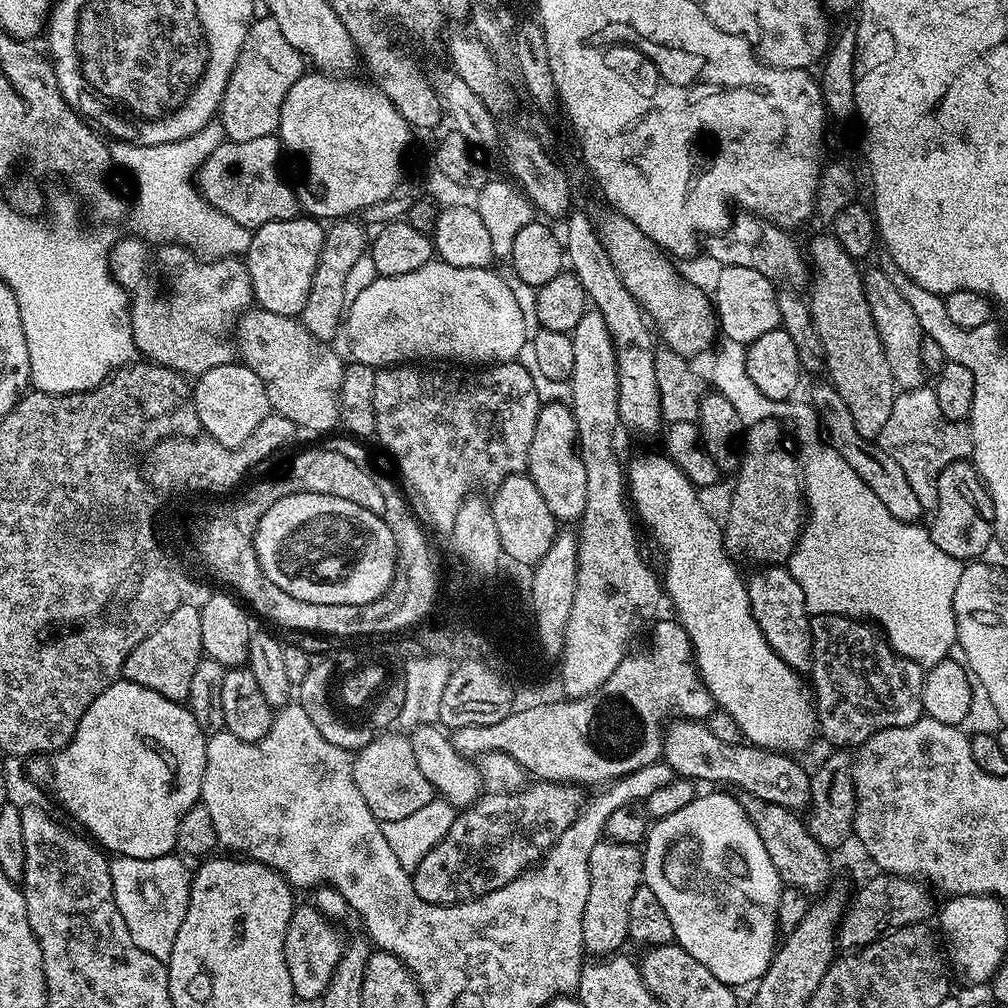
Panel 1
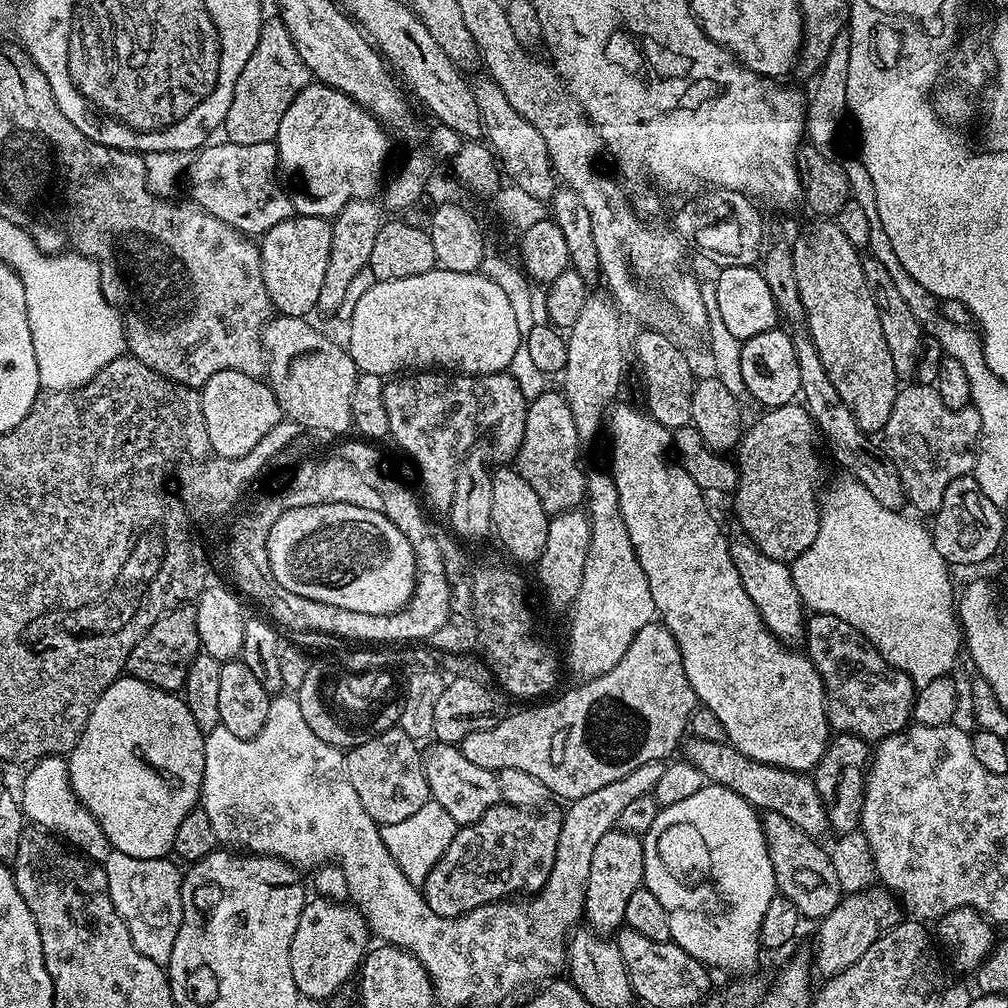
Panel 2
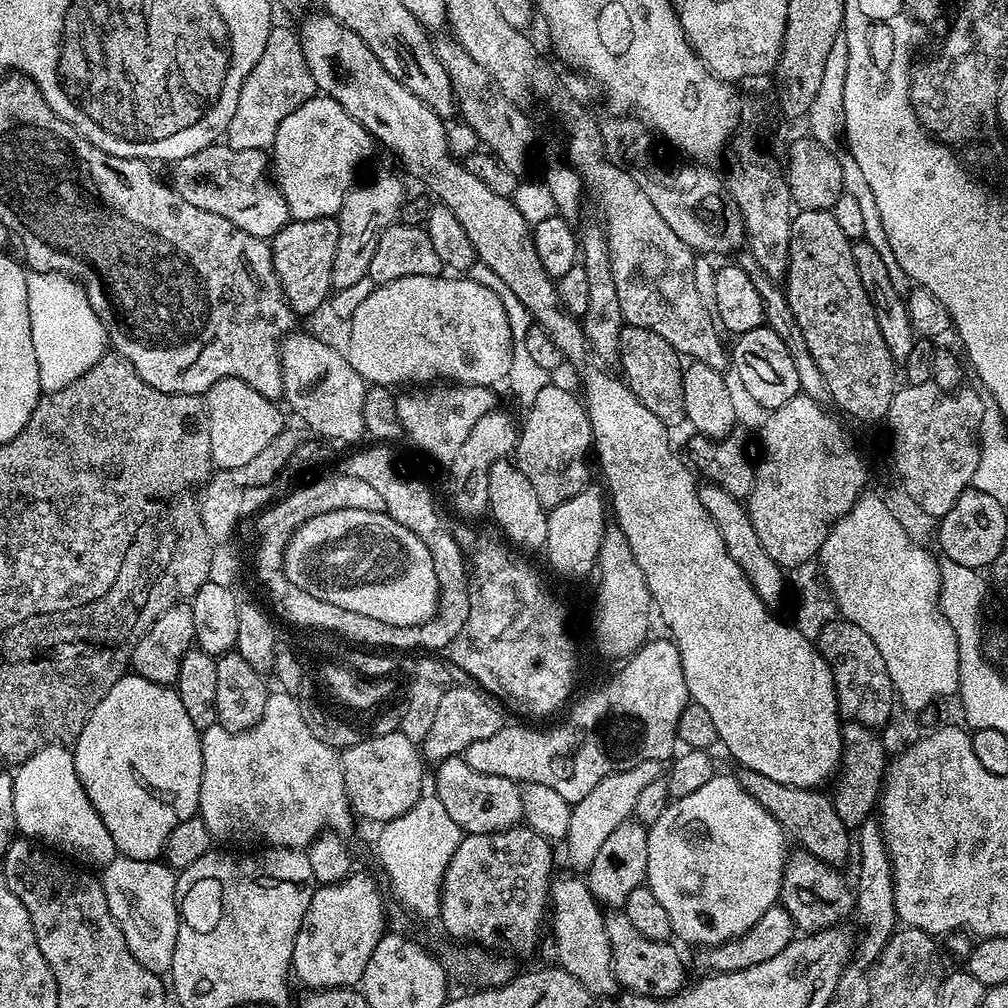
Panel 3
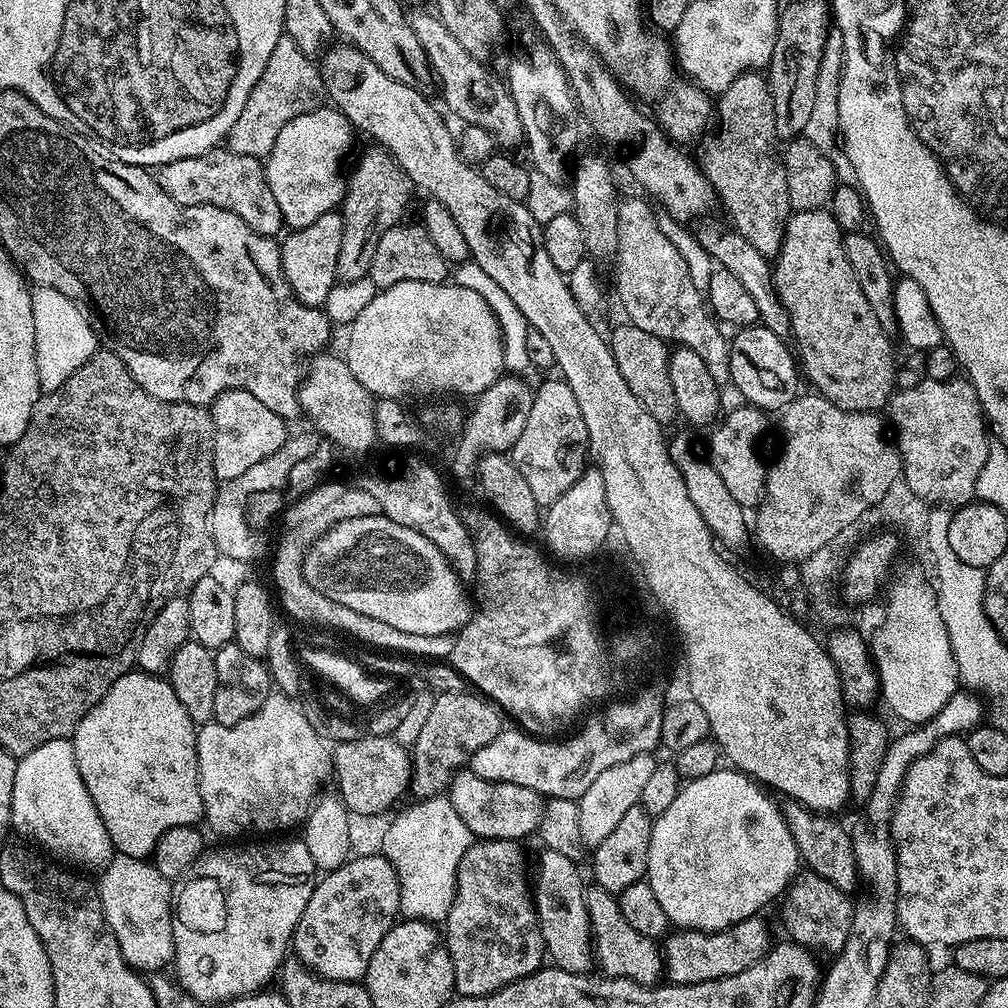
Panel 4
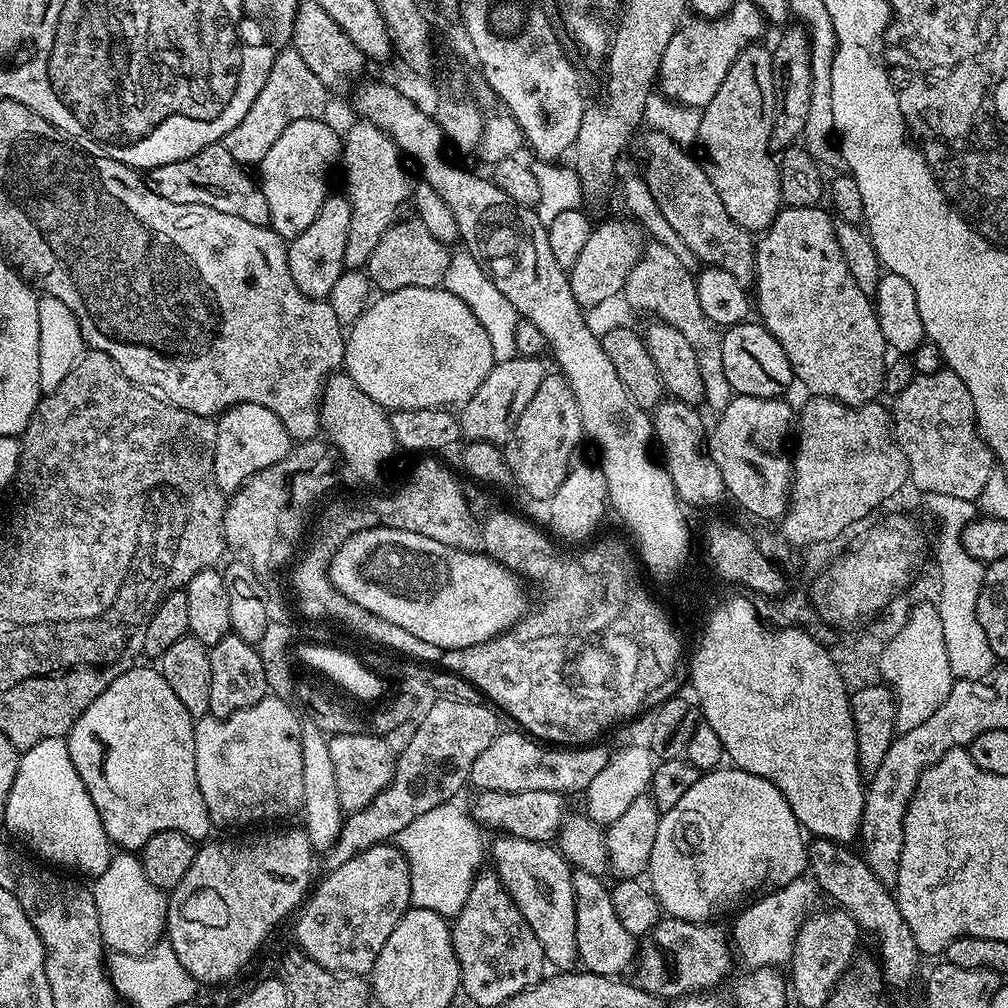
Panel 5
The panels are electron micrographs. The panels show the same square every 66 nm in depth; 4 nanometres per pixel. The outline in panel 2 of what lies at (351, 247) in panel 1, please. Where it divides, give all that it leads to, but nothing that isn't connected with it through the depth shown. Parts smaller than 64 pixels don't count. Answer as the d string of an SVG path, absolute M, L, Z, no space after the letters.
M369 198L351 200L331 221L330 262L326 266L326 278L322 281L322 294L318 294L318 308L321 313L338 312L349 283L357 277L360 270L368 267L370 254L374 250L374 241L378 238L378 230L384 225L385 219L384 208L375 199Z

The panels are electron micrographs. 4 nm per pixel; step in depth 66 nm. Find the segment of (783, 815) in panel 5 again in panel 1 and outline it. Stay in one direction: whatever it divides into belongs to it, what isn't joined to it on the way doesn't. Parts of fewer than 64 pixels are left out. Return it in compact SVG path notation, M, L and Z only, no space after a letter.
M708 790L705 796L697 795L682 810L659 817L649 827L642 845L643 887L654 890L659 904L666 909L670 926L674 926L675 943L682 945L686 954L698 958L718 982L752 986L764 977L778 947L776 919L782 881L743 803L727 794L732 795L724 790Z

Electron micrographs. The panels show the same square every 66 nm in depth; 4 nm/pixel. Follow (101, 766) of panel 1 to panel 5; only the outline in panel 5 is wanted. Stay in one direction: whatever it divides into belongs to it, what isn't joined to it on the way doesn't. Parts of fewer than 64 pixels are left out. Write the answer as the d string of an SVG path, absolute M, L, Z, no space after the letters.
M133 666L126 674L114 678L114 682L86 706L78 722L74 722L66 737L70 762L74 762L74 770L78 770L78 778L82 778L82 786L86 786L86 794L90 794L90 802L94 802L94 810L98 810L98 818L102 818L109 841L117 849L139 850L154 834L166 830L180 832L193 842L207 841L208 831L213 831L214 825L196 777L194 718L155 667L140 667Z

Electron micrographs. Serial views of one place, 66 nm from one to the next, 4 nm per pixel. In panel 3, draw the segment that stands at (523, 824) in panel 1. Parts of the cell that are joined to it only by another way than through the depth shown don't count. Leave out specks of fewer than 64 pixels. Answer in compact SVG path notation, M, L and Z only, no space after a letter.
M517 826L507 828L501 832L491 832L490 834L474 834L473 836L465 835L461 839L458 850L454 850L454 858L450 858L450 864L446 866L446 874L442 878L442 886L440 887L440 915L439 923L444 923L444 928L456 940L481 940L483 947L488 950L496 950L492 948L501 948L504 952L513 952L516 956L528 955L536 946L538 940L538 932L540 930L540 922L545 921L546 905L550 900L550 883L554 878L552 872L552 848L553 845L542 834L538 834L527 826Z

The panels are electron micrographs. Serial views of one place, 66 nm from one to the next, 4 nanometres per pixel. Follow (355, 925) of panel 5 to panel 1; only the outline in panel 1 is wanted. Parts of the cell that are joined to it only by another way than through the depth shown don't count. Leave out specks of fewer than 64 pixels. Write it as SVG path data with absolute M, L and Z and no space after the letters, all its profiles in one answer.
M312 902L293 907L290 926L286 930L286 970L290 970L290 982L294 982L297 1001L319 1001L326 990L338 962L344 954L345 937L340 937L339 927L333 926Z

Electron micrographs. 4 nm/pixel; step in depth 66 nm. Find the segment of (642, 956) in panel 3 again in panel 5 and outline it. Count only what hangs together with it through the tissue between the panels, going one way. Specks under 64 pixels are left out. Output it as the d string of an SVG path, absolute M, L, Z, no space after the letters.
M573 871L574 918L576 919L576 958L579 967L585 972L599 976L620 978L624 971L635 965L638 955L638 940L622 926L618 913L614 910L609 885L594 874Z

